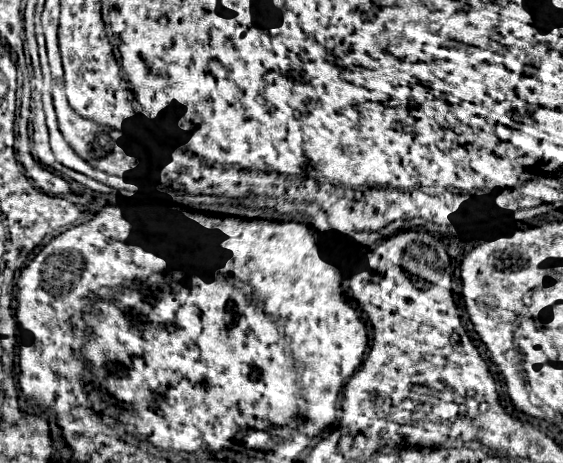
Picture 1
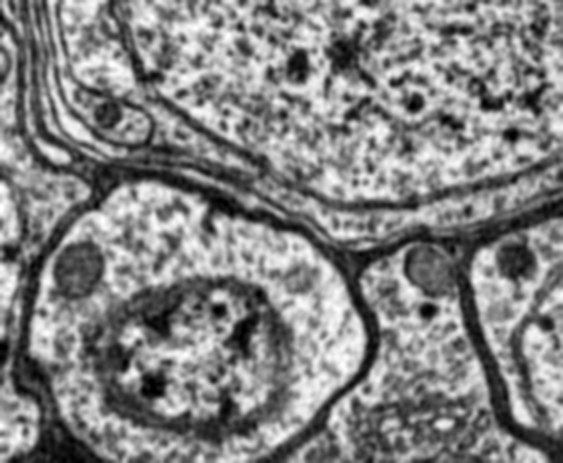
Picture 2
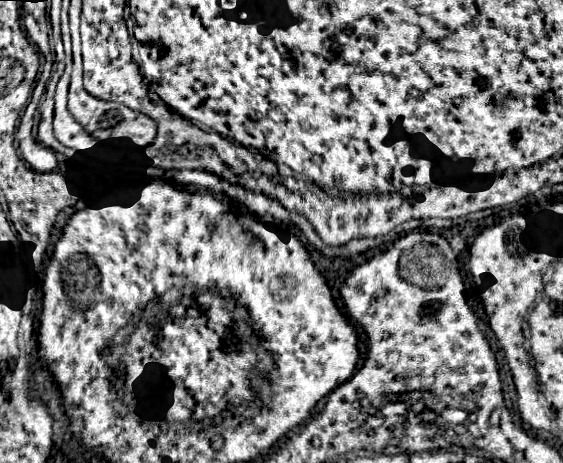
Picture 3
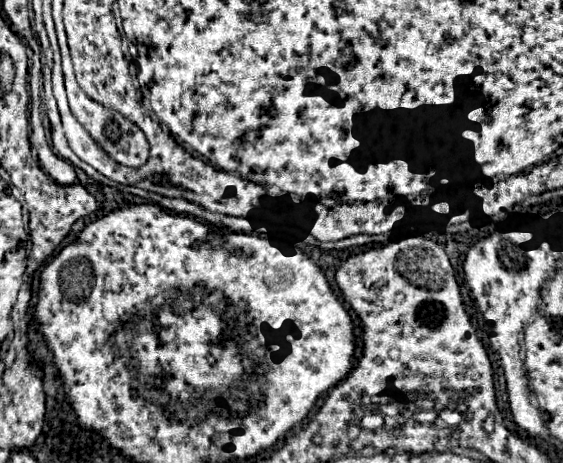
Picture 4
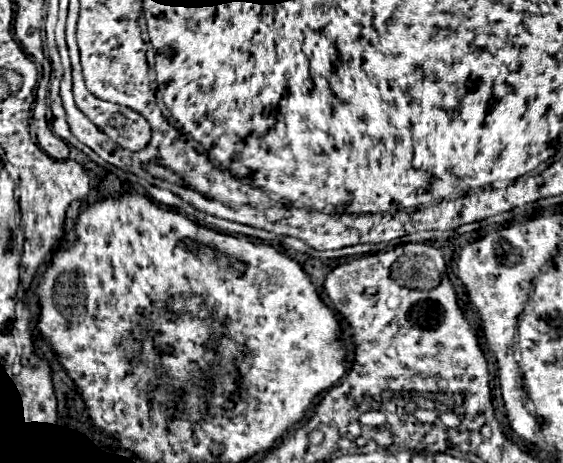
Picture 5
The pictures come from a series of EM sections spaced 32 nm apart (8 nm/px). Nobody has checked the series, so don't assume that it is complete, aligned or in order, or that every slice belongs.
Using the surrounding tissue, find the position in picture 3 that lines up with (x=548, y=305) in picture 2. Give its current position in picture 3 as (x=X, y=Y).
(x=559, y=288)

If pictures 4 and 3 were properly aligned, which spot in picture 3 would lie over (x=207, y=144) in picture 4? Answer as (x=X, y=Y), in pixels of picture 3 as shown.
(x=222, y=120)

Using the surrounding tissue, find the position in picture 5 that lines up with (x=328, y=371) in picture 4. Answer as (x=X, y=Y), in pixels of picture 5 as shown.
(x=325, y=373)

